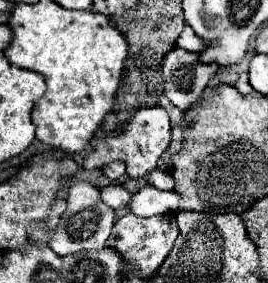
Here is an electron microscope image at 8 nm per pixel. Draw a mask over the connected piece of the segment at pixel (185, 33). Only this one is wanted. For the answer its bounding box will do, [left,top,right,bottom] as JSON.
[176,24,204,52]

